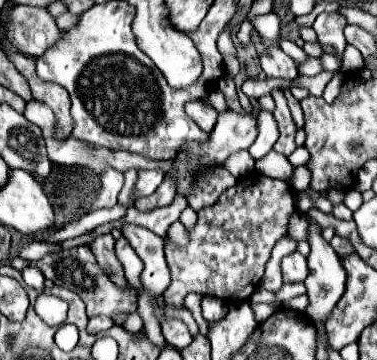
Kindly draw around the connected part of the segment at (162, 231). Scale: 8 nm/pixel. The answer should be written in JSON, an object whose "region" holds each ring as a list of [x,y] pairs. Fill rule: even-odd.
{"region":[[[175,199],[171,205],[163,207],[163,209],[155,209],[153,213],[135,213],[133,207],[127,211],[127,215],[123,219],[127,219],[129,223],[139,223],[145,229],[153,231],[159,237],[167,235],[167,229],[171,223],[175,223],[179,219],[179,213],[187,207],[187,203],[179,203],[179,199]]]}

